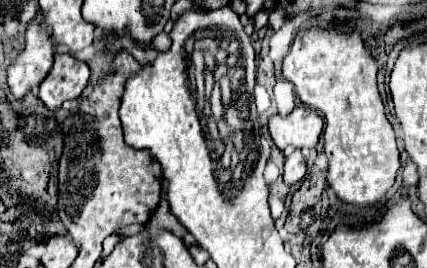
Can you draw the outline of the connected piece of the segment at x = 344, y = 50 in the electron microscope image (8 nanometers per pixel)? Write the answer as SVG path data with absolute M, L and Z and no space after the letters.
M312 26L308 30L300 30L294 38L290 52L284 56L282 74L288 82L296 86L296 96L306 106L314 108L326 120L324 128L324 150L330 156L330 178L328 184L336 192L336 196L348 204L372 204L378 202L388 188L394 184L396 172L400 168L400 156L396 146L396 136L392 124L386 118L384 104L376 86L378 64L366 48L358 30L344 32L338 28L320 28Z

